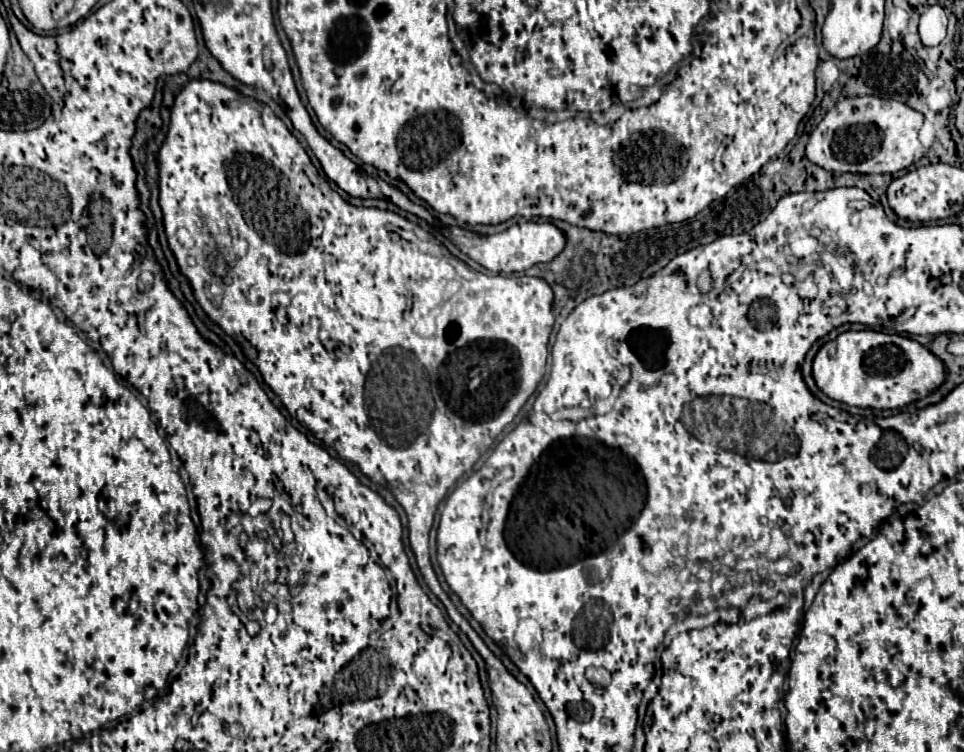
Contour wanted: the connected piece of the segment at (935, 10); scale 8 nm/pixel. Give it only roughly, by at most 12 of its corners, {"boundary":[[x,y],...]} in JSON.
{"boundary":[[940,6],[920,16],[920,40],[938,46],[946,38],[948,18]]}

